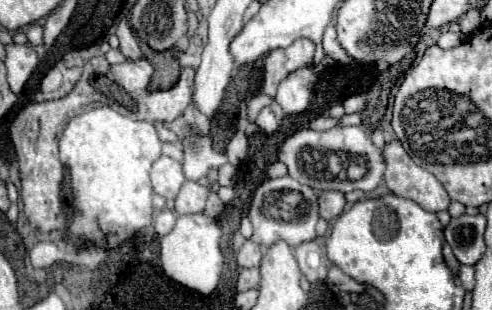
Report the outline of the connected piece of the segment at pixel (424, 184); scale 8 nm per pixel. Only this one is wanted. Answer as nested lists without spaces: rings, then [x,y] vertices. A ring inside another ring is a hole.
[[[391,140],[383,148],[385,156],[385,184],[387,188],[403,198],[415,200],[421,208],[429,212],[441,212],[449,208],[449,196],[445,188],[427,172],[419,168],[411,156],[405,152],[399,140]]]

